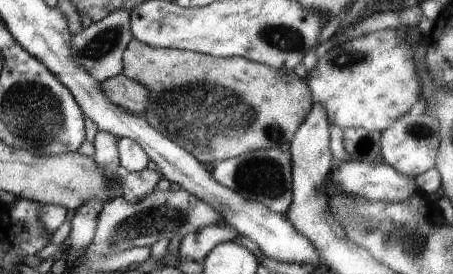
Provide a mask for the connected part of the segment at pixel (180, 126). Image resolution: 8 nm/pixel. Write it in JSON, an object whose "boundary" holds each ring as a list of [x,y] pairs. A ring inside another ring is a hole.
{"boundary":[[[131,39],[122,56],[122,75],[129,79],[136,80],[137,83],[144,84],[151,93],[151,101],[148,103],[148,110],[143,111],[142,116],[147,123],[164,137],[171,139],[176,145],[191,153],[201,164],[208,167],[210,163],[225,161],[229,158],[244,155],[251,151],[259,151],[268,148],[280,147],[283,144],[291,143],[296,133],[304,124],[304,120],[312,111],[312,91],[308,87],[307,80],[300,79],[294,72],[277,70],[276,68],[253,62],[238,56],[217,58],[216,56],[195,53],[194,51],[181,51],[179,49],[163,49],[161,47],[151,47],[146,43],[141,43],[137,39]]]}

